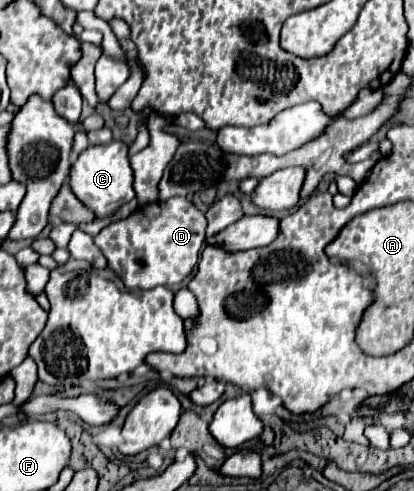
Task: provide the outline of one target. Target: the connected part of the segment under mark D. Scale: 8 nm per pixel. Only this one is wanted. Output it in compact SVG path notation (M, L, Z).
M174 196L166 202L154 202L138 208L128 218L108 224L100 230L98 236L94 236L94 244L102 250L102 254L108 260L108 268L116 272L116 276L124 282L126 288L140 288L150 290L154 286L174 286L180 284L196 266L198 254L202 252L202 244L206 238L206 216L200 212L192 200Z

